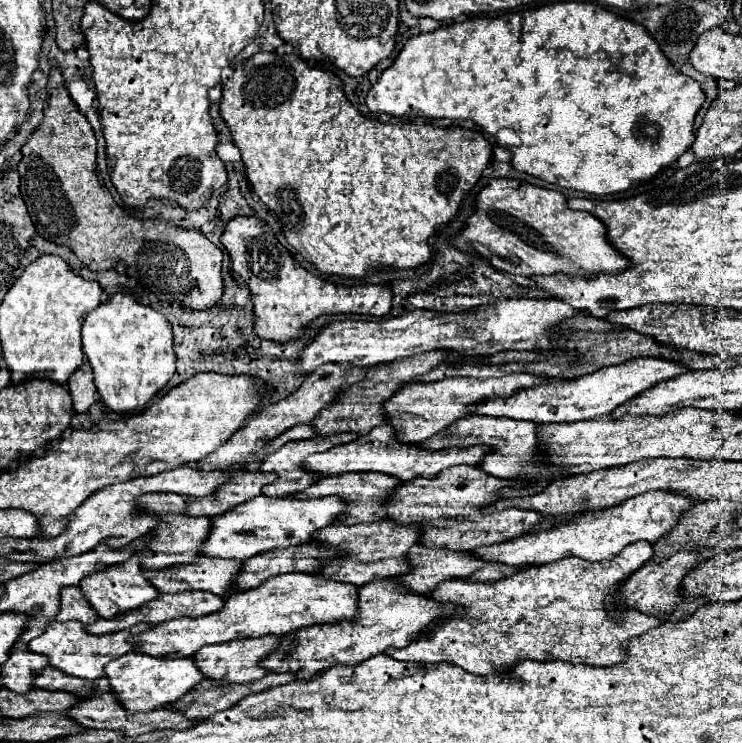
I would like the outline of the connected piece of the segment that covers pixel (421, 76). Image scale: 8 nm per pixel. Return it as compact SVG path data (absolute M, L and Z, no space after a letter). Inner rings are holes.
M558 1L558 3L548 3L548 5L540 5L532 9L518 9L498 17L470 17L462 23L444 25L432 33L420 33L410 37L404 49L400 51L400 55L396 57L396 61L380 75L378 83L370 89L366 97L366 105L372 113L388 113L392 117L418 115L422 119L450 119L450 121L470 119L498 139L498 145L510 151L512 155L510 163L518 171L530 173L534 177L540 177L548 183L562 185L566 189L576 189L576 191L584 191L592 195L612 195L612 193L628 191L630 187L656 177L662 169L668 169L672 163L676 163L686 149L690 149L690 145L694 143L694 119L704 99L706 95L700 83L694 81L692 77L686 77L676 67L672 67L666 55L662 55L658 43L654 43L654 39L642 25L622 19L598 3ZM506 141L519 143L511 146L511 142L507 144Z

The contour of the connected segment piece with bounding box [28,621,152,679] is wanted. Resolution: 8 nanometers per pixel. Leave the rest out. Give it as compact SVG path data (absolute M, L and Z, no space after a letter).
M66 621L66 623L50 623L44 631L44 635L36 637L30 641L30 651L36 651L36 653L44 653L50 657L50 665L52 667L58 667L60 671L66 671L68 675L74 675L74 677L82 677L82 679L100 679L104 677L104 667L106 663L110 663L112 659L118 659L120 655L124 653L130 653L136 649L134 643L130 643L132 637L144 633L152 629L150 623L144 623L144 625L134 625L130 629L124 629L124 631L118 631L118 633L106 633L106 635L90 635L86 631L86 625L78 623L78 621Z

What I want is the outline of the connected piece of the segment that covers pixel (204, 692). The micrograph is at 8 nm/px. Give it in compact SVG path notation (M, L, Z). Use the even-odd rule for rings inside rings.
M290 671L288 673L270 673L254 683L230 683L230 687L214 687L214 683L210 683L210 679L206 679L206 681L198 683L196 687L192 687L190 693L186 693L182 699L172 703L170 707L184 711L186 717L190 717L190 719L208 719L218 711L234 707L240 699L244 699L252 693L260 693L270 687L292 683L292 679L296 679L296 675Z

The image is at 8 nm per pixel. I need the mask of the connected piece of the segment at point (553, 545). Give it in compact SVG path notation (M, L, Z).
M650 491L608 509L582 513L582 517L578 517L576 521L546 531L536 531L506 543L474 549L474 553L482 559L500 561L506 565L544 565L570 555L588 561L602 561L618 555L628 543L636 543L642 539L656 543L658 539L662 539L662 535L668 535L678 525L678 519L682 519L682 511L688 511L690 507L694 507L694 501L686 499L686 495L678 497L678 491Z

